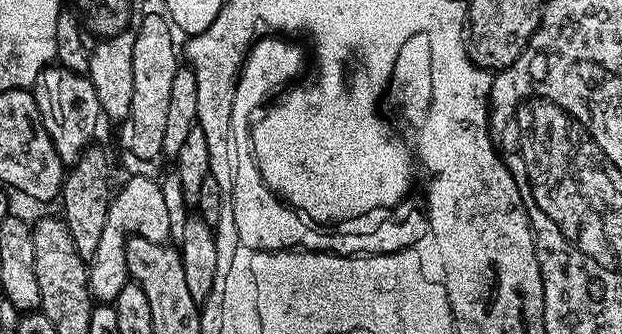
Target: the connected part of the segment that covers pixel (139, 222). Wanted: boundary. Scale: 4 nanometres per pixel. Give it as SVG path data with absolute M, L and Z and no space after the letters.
M134 176L121 189L119 187L109 204L98 249L89 263L88 286L93 299L99 303L113 303L121 293L122 286L129 283L125 254L127 237L139 235L149 238L151 234L162 234L169 239L171 224L170 206L158 183L146 176Z

